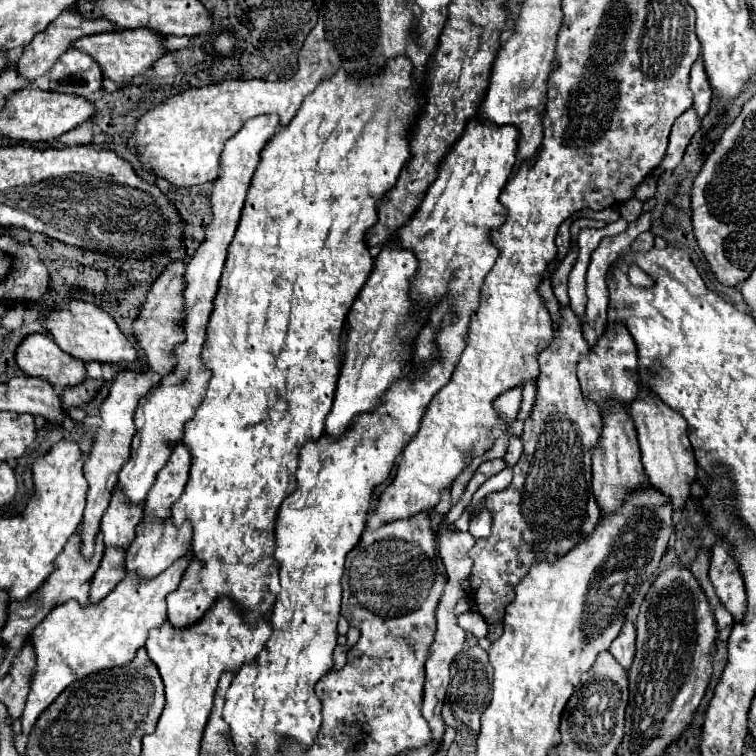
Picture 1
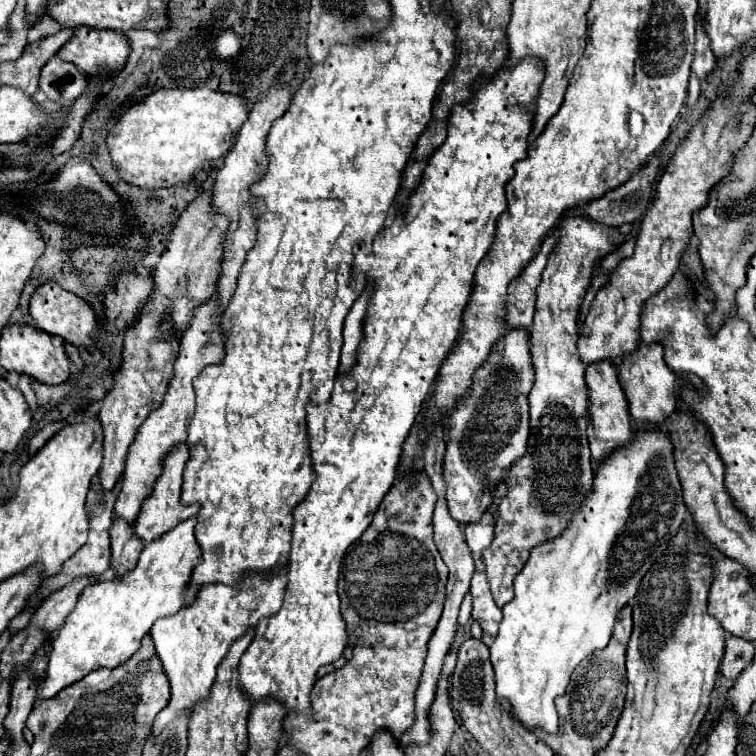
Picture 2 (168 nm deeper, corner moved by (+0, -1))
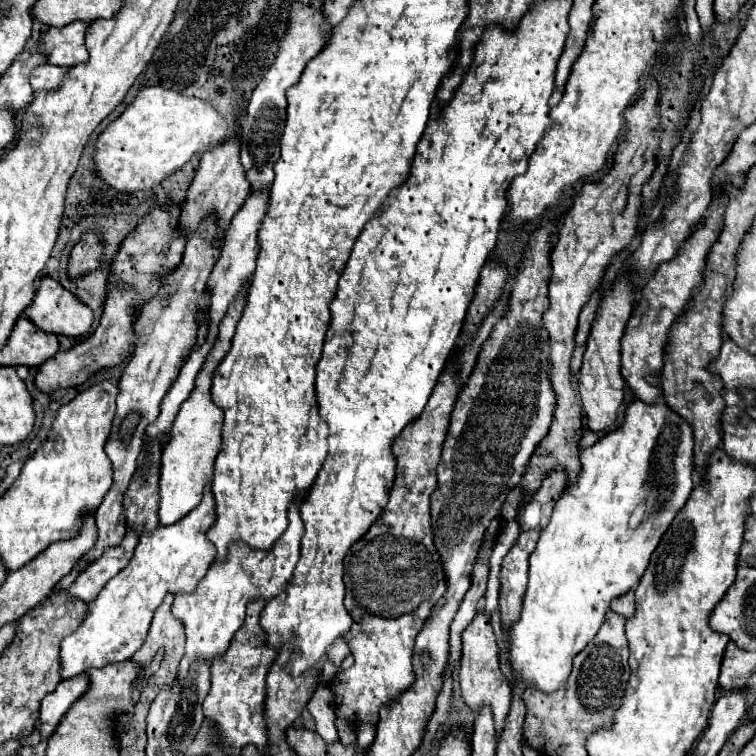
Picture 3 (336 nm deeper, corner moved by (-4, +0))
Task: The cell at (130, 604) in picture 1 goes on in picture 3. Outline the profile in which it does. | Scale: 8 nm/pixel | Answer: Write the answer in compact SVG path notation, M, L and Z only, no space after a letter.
M208 487L208 493L204 493L204 501L200 501L200 505L192 513L188 513L188 517L182 517L180 521L176 521L176 525L158 525L154 533L140 535L132 561L116 577L112 577L104 585L104 589L98 593L98 597L88 605L84 623L74 633L62 639L60 643L62 679L76 677L90 667L104 667L108 663L126 661L142 647L148 635L148 629L150 629L154 609L162 603L164 595L166 593L192 593L198 581L206 575L208 567L212 565L216 557L216 547L208 541L206 531L212 527L214 521L216 521L216 503L212 497L212 489Z

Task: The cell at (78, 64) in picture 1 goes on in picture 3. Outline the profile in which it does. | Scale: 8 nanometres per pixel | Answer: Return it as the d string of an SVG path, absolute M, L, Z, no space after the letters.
M38 65L30 73L30 85L34 91L52 91L62 85L64 75L68 73L68 67L58 67L58 65Z

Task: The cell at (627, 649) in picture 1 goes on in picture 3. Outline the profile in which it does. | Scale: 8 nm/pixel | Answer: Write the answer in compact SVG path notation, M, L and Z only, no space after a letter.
M628 591L624 593L624 597L616 597L616 601L612 601L612 611L624 615L624 617L630 617L634 613L634 591Z

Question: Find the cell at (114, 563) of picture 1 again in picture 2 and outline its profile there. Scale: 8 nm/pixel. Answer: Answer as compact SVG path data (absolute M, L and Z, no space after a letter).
M116 520L110 528L110 546L112 546L110 570L114 570L116 578L122 578L136 566L136 560L142 552L142 542L136 538L130 524Z

